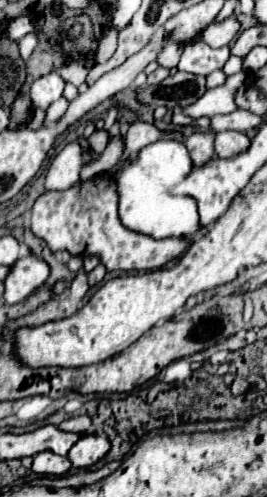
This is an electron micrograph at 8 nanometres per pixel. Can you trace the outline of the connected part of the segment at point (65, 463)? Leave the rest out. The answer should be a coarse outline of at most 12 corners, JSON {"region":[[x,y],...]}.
{"region":[[52,452],[34,456],[36,474],[64,476],[70,460]]}

